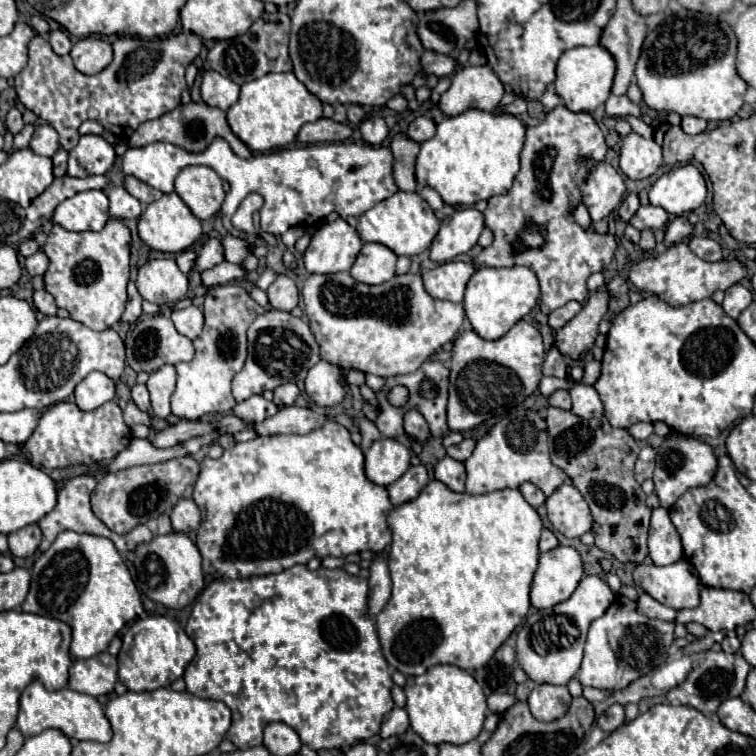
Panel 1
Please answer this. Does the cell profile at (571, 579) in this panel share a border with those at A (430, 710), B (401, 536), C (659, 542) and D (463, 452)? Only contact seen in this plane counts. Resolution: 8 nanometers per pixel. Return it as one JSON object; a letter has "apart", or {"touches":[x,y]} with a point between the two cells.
{"A":"apart","B":{"touches":[532,580]},"C":"apart","D":"apart"}

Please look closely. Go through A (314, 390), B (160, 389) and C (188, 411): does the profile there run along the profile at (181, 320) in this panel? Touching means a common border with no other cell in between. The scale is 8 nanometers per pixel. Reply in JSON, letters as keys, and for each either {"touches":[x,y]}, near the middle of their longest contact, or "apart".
{"A":"apart","B":"apart","C":{"touches":[203,322]}}

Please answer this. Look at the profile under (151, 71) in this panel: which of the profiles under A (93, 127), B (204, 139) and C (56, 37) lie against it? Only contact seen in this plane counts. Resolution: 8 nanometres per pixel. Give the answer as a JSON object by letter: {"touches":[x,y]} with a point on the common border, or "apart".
{"A":{"touches":[93,120]},"B":{"touches":[153,119]},"C":{"touches":[52,48]}}

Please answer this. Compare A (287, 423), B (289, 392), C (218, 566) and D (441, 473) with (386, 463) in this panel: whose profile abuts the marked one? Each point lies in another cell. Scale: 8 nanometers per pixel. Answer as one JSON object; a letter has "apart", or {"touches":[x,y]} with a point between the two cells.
{"A":"apart","B":"apart","C":{"touches":[366,475]},"D":"apart"}

